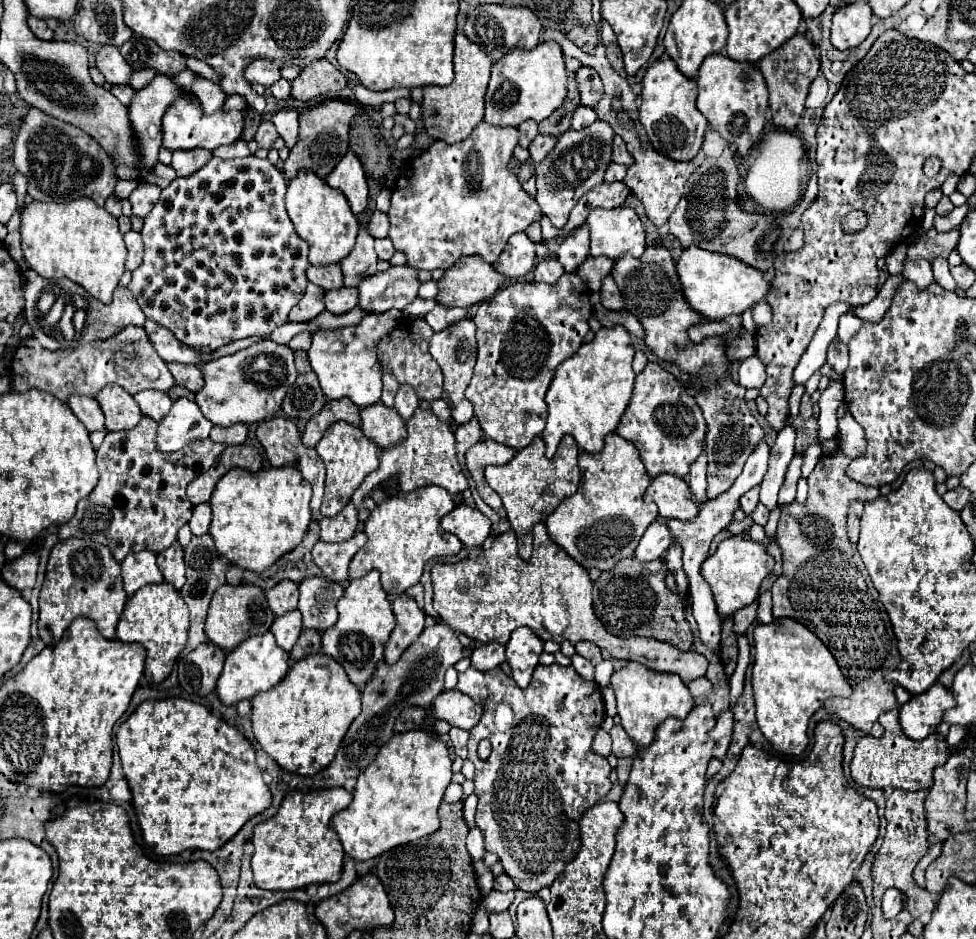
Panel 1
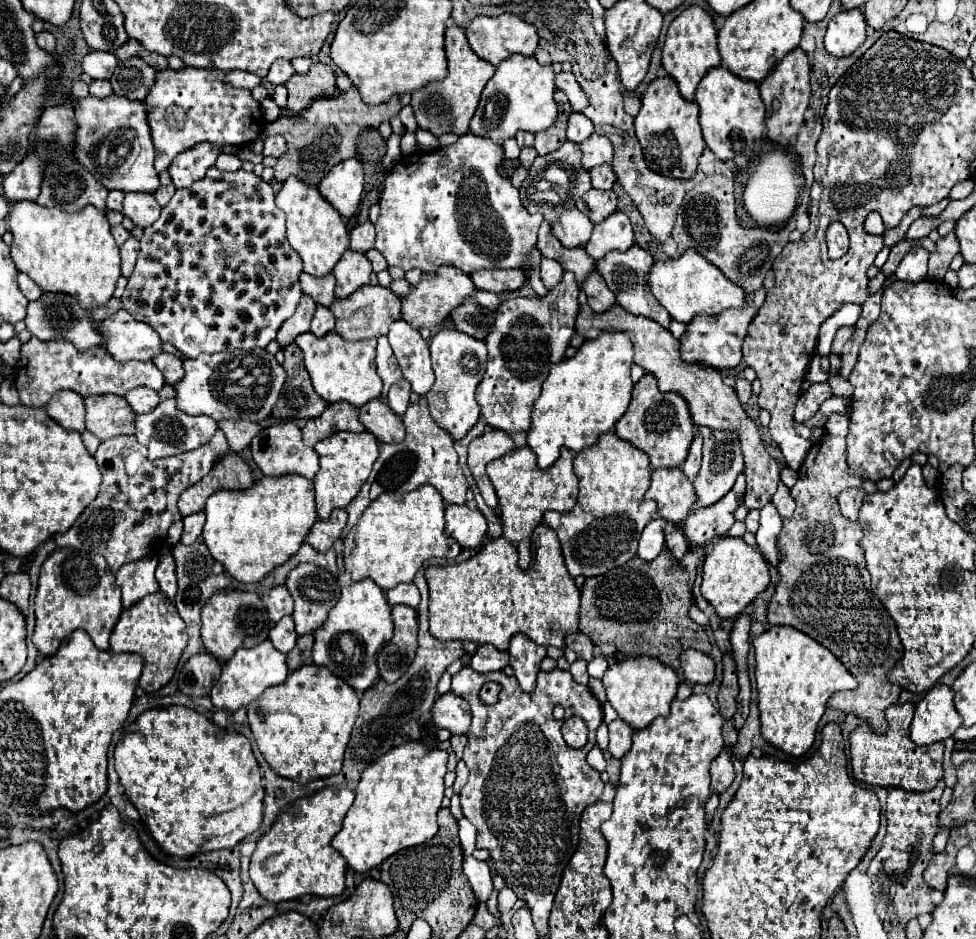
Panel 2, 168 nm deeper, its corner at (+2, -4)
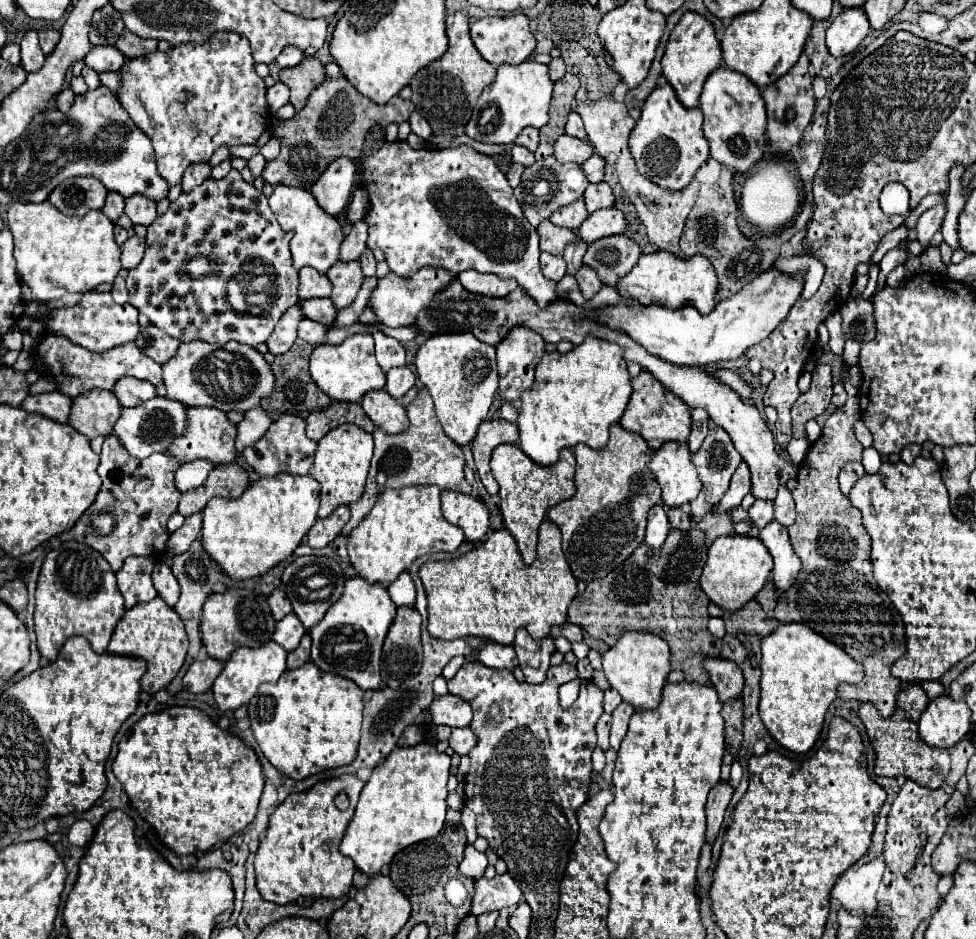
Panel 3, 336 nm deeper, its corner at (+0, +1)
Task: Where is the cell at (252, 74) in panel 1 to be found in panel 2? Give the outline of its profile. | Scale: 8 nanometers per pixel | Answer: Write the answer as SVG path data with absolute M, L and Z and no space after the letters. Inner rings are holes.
M275 60L275 62L271 64L269 74L267 74L267 82L271 82L271 84L277 86L277 84L287 82L293 74L295 74L295 70L293 70L291 62L287 62L287 60Z

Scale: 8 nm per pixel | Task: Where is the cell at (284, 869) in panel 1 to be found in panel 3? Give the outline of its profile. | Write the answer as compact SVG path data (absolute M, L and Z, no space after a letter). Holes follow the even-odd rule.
M341 775L331 781L321 781L313 785L309 791L291 793L271 815L265 839L261 841L255 853L255 875L257 875L257 889L263 899L285 905L299 897L341 897L351 889L351 879L355 873L355 863L339 853L339 843L351 821L359 793L363 789L363 781L355 775Z

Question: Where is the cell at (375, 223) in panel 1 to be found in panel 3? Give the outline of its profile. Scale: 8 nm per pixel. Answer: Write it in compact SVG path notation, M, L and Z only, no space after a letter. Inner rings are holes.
M361 219L353 225L353 231L345 237L341 245L341 261L355 261L361 257L361 253L367 249L367 223Z

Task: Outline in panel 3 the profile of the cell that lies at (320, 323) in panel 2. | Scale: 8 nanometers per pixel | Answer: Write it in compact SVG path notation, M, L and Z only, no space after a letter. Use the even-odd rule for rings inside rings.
M303 319L299 323L299 337L305 339L307 343L311 343L311 345L319 345L327 337L327 327L323 323L319 323L319 321Z

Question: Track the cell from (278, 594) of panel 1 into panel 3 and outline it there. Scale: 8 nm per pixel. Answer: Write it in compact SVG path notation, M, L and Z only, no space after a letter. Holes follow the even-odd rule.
M275 589L275 591L267 597L267 601L269 601L271 613L273 613L273 617L275 617L277 621L279 621L279 619L283 619L287 613L291 613L291 611L293 611L293 607L291 607L291 603L289 603L287 595L285 595L281 589Z

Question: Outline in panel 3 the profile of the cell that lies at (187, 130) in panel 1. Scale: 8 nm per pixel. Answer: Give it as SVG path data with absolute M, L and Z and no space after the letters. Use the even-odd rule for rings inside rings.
M217 33L215 37L211 37L211 43L209 45L177 45L177 47L171 47L167 53L155 51L155 53L149 53L145 57L131 59L127 65L121 67L121 71L123 71L123 85L117 91L117 97L119 97L121 105L129 111L131 119L151 137L153 149L155 149L155 159L157 159L159 175L169 185L177 185L181 181L181 175L183 175L183 171L185 171L187 165L201 163L201 161L209 161L211 155L213 155L213 151L219 149L221 145L253 145L261 137L261 133L269 127L271 113L269 113L269 107L267 107L267 101L265 101L267 87L265 87L263 79L255 75L253 65L255 65L255 61L251 57L251 47L249 47L249 41L243 35L237 35L237 33Z

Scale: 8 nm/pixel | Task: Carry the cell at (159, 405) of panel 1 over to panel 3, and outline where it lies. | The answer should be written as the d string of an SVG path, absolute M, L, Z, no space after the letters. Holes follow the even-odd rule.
M121 377L117 385L113 387L113 393L117 395L119 403L123 407L135 407L151 397L155 397L155 387L147 381L139 381L135 377Z

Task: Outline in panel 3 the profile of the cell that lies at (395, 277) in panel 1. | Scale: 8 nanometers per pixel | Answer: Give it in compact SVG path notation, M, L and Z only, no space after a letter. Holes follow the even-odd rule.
M329 297L299 301L299 305L301 305L305 317L311 317L315 321L321 321L327 327L333 327L335 317L337 317L337 311L335 311L335 305L331 305L331 299Z

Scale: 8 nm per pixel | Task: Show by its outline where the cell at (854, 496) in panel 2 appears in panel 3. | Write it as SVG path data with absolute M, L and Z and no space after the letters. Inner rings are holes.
M847 463L847 465L841 469L841 473L839 473L839 487L841 487L841 491L843 491L845 495L849 495L851 487L855 485L855 481L861 479L863 475L865 475L865 469L863 469L861 463Z

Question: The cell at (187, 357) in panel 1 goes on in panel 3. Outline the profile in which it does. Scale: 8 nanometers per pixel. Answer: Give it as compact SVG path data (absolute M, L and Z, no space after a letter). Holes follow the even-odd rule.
M87 293L75 307L57 309L51 313L49 333L59 333L69 337L73 343L83 345L89 351L103 353L113 347L133 343L139 335L139 311L133 305L117 305L109 293Z

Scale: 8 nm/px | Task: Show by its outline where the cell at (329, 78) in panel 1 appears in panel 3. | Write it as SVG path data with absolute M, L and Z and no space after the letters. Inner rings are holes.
M315 57L303 59L297 67L281 69L281 73L279 73L279 81L291 89L291 105L297 111L305 105L311 89L315 89L315 85L321 85L325 81L325 77L327 77L325 67Z

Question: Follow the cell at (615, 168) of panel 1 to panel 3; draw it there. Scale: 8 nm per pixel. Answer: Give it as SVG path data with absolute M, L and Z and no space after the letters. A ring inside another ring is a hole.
M591 155L585 163L583 163L583 171L587 173L587 179L591 183L601 183L605 177L605 161L599 155Z

